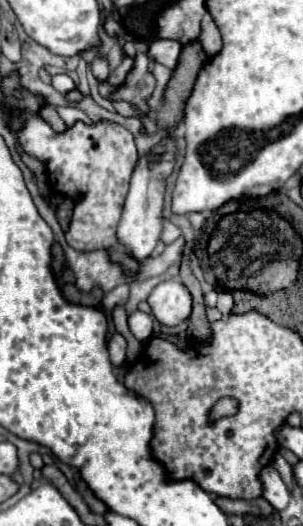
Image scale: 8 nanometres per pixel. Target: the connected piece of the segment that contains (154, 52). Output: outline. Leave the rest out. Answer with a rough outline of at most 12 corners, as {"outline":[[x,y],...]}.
{"outline":[[173,39],[149,45],[149,57],[173,71],[183,45]]}

